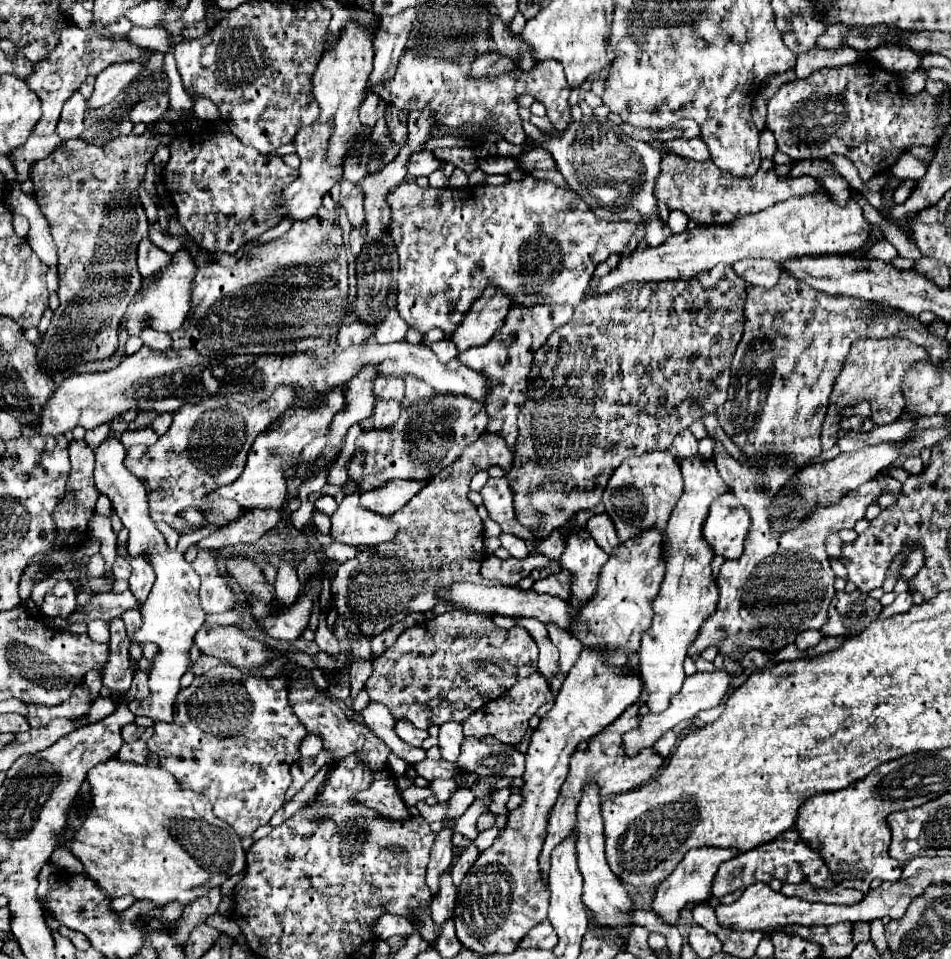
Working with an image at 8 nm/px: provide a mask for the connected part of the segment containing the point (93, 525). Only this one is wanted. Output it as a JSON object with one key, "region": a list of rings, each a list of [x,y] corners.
{"region":[[[94,514],[92,520],[90,520],[90,526],[88,526],[88,532],[92,536],[96,536],[100,540],[100,554],[102,558],[106,560],[106,566],[108,566],[108,572],[106,576],[112,576],[110,572],[110,566],[112,562],[116,560],[116,534],[112,530],[112,524],[106,516],[100,516],[100,514]]]}

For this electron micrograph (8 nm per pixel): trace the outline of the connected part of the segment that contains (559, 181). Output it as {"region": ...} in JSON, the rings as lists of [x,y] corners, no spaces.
{"region":[[[557,169],[554,170],[534,170],[532,172],[528,172],[532,174],[534,177],[538,179],[544,179],[551,181],[552,183],[560,186],[564,189],[571,190],[566,181],[564,180],[563,176],[558,172]]]}

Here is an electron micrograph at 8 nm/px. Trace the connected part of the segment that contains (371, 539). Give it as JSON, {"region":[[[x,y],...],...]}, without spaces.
{"region":[[[348,494],[332,514],[330,536],[350,546],[372,546],[388,542],[396,530],[382,514],[370,514],[358,506],[358,494]]]}

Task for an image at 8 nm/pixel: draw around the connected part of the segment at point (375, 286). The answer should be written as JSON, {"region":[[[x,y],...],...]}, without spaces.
{"region":[[[412,110],[408,114],[408,140],[402,146],[400,154],[394,158],[394,162],[386,164],[380,172],[364,176],[360,180],[360,186],[366,194],[364,198],[364,210],[366,210],[366,242],[364,248],[360,252],[360,256],[356,258],[356,276],[358,276],[358,298],[356,298],[356,308],[354,312],[358,312],[360,318],[364,318],[364,322],[370,322],[374,326],[378,326],[382,322],[382,318],[386,316],[386,312],[390,310],[390,306],[396,304],[396,274],[398,274],[398,254],[396,254],[396,246],[392,242],[390,236],[390,208],[386,204],[386,196],[404,182],[408,170],[406,170],[406,162],[412,154],[420,152],[424,142],[428,142],[430,138],[430,118],[426,118],[426,114],[422,114],[422,110]]]}

